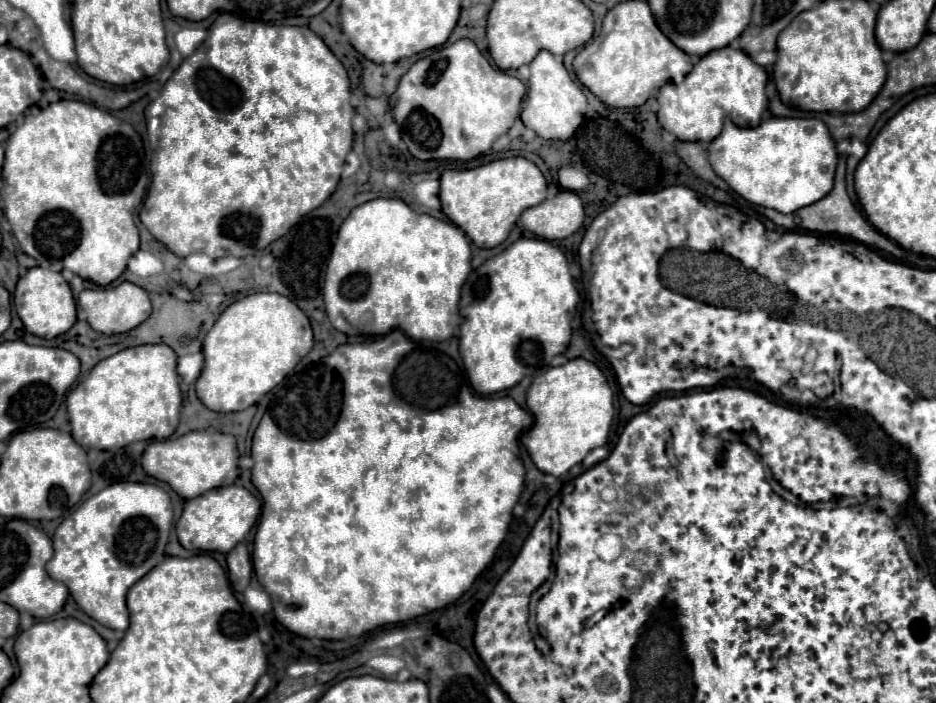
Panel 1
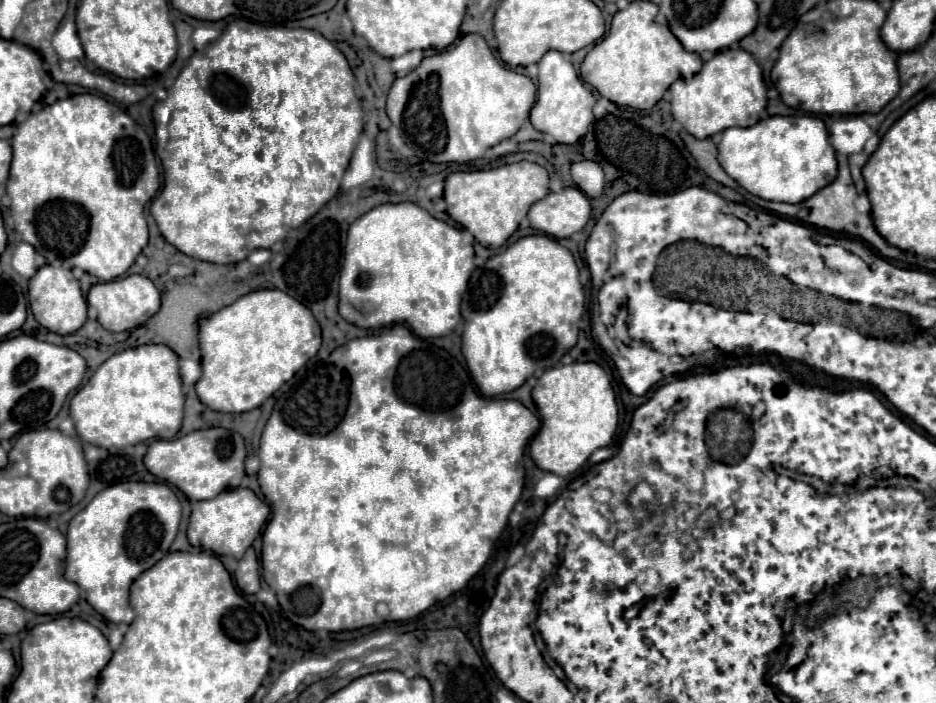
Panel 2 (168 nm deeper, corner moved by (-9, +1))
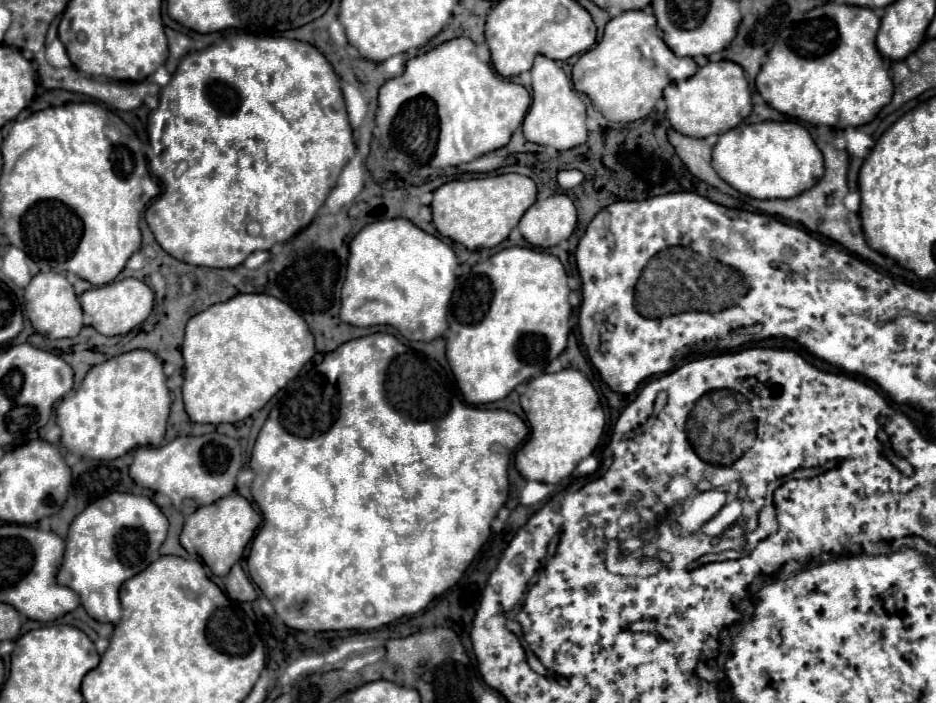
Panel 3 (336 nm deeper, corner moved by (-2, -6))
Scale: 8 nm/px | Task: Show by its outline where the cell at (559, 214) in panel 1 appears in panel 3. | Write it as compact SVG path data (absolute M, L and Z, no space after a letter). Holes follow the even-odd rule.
M551 195L527 209L519 231L533 247L553 247L569 239L577 227L577 211L567 195Z

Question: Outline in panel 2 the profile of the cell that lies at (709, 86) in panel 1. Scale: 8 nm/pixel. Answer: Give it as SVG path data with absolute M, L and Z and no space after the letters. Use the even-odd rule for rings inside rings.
M730 48L714 54L704 68L690 80L676 80L670 86L672 116L684 130L696 138L710 138L732 126L754 126L766 112L766 84L762 68L754 56L742 48Z

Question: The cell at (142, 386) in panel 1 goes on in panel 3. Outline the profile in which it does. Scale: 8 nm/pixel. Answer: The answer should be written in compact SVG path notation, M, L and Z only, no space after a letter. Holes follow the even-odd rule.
M151 351L117 355L91 367L81 387L57 405L61 445L83 459L95 461L111 461L135 447L159 445L165 437L169 405L171 397L165 385L163 363Z

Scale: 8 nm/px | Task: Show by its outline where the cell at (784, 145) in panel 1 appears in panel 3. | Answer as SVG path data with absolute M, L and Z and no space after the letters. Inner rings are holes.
M765 121L765 123L741 123L739 127L719 135L719 141L713 147L713 167L717 175L729 183L739 193L753 199L789 199L791 195L799 195L823 175L823 155L815 147L815 141L807 133L805 127L793 121Z

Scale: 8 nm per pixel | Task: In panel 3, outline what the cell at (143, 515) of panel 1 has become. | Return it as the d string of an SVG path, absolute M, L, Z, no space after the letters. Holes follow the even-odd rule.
M111 493L97 499L79 513L69 527L65 559L57 583L73 589L93 619L101 623L117 623L121 619L119 587L161 557L159 547L165 541L167 527L169 523L165 515L149 497Z

